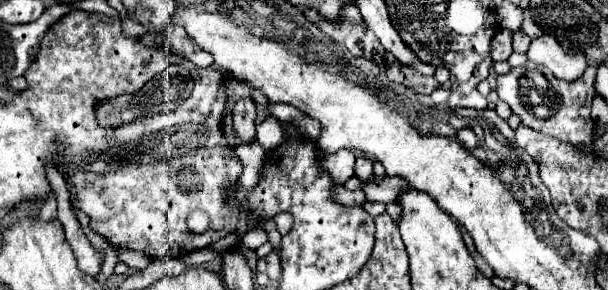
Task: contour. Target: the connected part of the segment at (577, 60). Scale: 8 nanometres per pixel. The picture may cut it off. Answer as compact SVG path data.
M545 34L537 40L533 40L527 56L531 62L547 66L555 78L565 80L565 82L573 82L573 80L581 78L587 68L585 56L581 56L581 54L567 56L565 50L557 44L557 40L553 40L553 36L545 36Z

